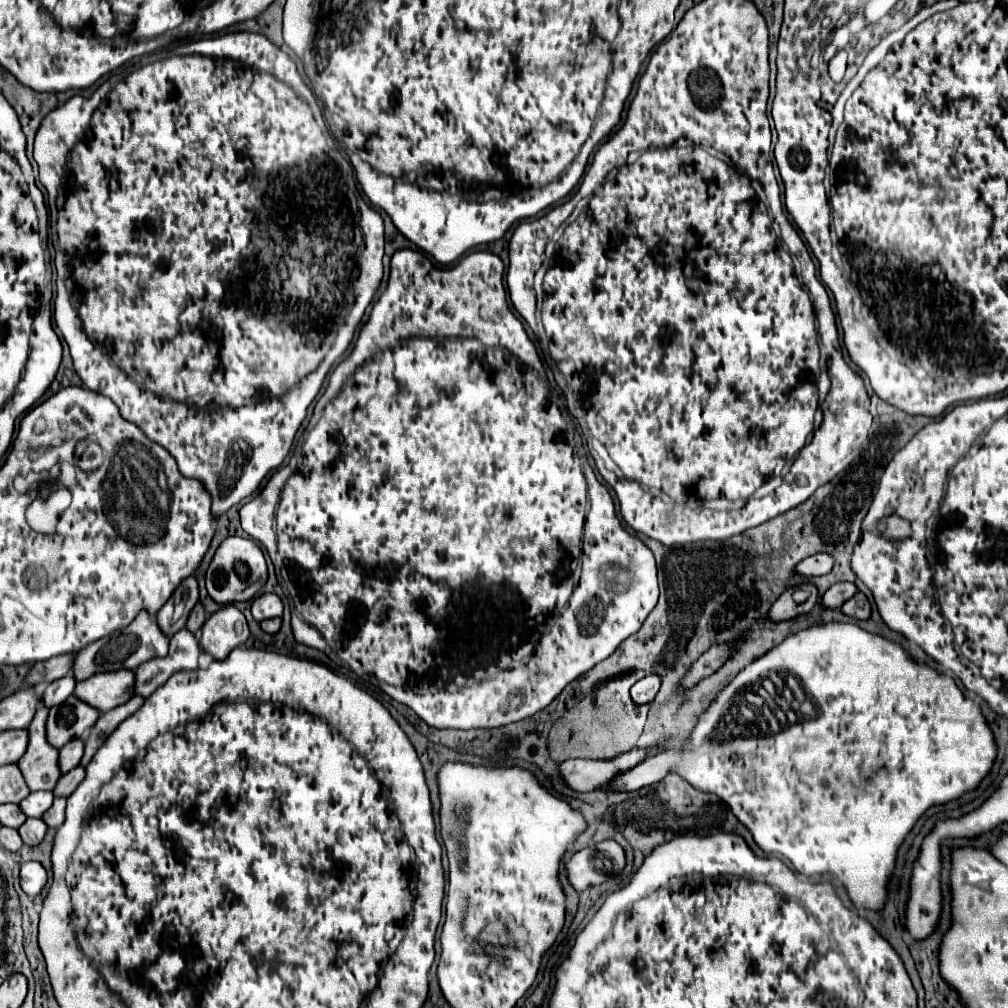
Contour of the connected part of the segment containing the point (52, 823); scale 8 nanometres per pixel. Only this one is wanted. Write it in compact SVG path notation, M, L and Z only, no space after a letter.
M57 796L53 800L53 806L43 814L43 820L49 828L59 828L65 820L65 798L63 796Z

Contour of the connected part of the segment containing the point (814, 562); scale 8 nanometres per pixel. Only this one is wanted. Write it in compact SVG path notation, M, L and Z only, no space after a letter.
M819 552L819 554L809 556L807 560L803 560L803 562L797 566L797 574L801 574L801 576L821 576L821 574L831 572L833 562L835 562L835 560L831 560L831 556Z

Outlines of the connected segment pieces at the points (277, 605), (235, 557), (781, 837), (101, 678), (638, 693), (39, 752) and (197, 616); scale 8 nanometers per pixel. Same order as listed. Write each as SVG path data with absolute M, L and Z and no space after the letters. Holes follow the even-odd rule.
M261 594L253 600L251 612L253 612L253 618L257 622L263 622L263 620L281 616L283 614L283 602L277 594Z
M227 538L227 540L223 540L221 546L217 548L217 552L215 552L215 558L211 560L211 564L207 568L205 582L207 582L209 596L219 604L235 604L235 602L251 600L263 588L263 584L267 582L267 562L265 562L265 556L263 556L261 548L249 538ZM237 562L247 564L247 568L249 568L247 578L241 578L235 572Z
M827 622L827 624L809 626L805 630L799 630L797 634L787 636L779 646L767 650L761 658L747 664L747 668L743 668L729 684L725 684L719 690L719 696L715 696L715 700L713 700L713 704L709 704L707 712L703 712L703 716L699 716L695 728L691 730L691 736L679 748L659 752L659 754L647 758L645 762L641 762L639 766L631 768L629 772L623 772L623 776L615 778L615 782L609 786L609 790L631 792L631 790L639 790L643 786L655 784L655 782L663 780L667 774L683 776L683 780L687 780L693 788L699 788L699 792L715 794L723 802L727 802L729 808L733 810L733 814L737 816L737 820L751 832L753 840L757 842L757 846L763 852L787 858L793 864L793 868L807 878L821 876L821 874L833 874L845 886L851 902L857 908L881 912L885 908L885 900L887 900L887 892L889 892L889 878L895 870L897 852L899 852L903 840L907 838L907 834L917 824L917 820L931 806L959 800L963 794L977 790L981 780L991 772L995 758L997 758L997 744L995 744L995 736L993 736L993 730L991 730L987 718L983 716L981 708L959 690L959 686L955 684L953 678L939 674L937 670L933 670L927 664L919 664L899 644L895 644L879 634L867 632L857 624ZM789 674L799 682L799 686L803 686L803 704L797 704L797 702L791 704L783 696L787 690L785 678L789 678ZM767 680L771 680L771 686L773 686L773 710L769 704L771 696L761 694L761 688Z
M97 672L89 680L77 682L75 696L99 712L107 712L125 704L131 698L131 688L135 688L135 672Z
M647 674L643 680L639 680L633 688L631 688L631 698L637 704L645 704L651 702L655 698L655 694L661 688L661 676L657 674Z
M41 704L29 726L29 748L23 754L23 758L17 762L31 792L53 790L61 776L59 750L47 742L47 734L45 734L47 716L49 710L47 706Z
M199 602L199 604L195 604L195 608L193 608L191 614L189 614L187 628L189 628L191 632L197 632L197 630L203 626L203 622L205 622L205 608L203 608L203 604Z

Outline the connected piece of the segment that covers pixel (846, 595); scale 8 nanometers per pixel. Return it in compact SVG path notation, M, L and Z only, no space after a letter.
M837 582L833 584L821 598L823 606L825 608L839 608L845 600L849 600L851 596L855 596L857 592L857 586L851 584L851 582Z

